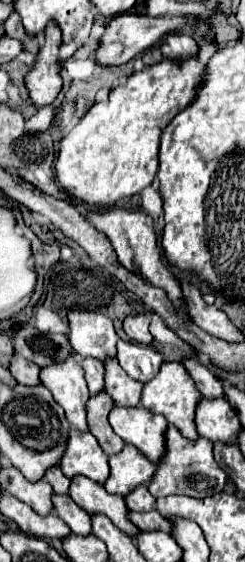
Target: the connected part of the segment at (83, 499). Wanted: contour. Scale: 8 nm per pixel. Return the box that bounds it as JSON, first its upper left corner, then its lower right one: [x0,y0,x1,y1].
[69,477,139,537]

